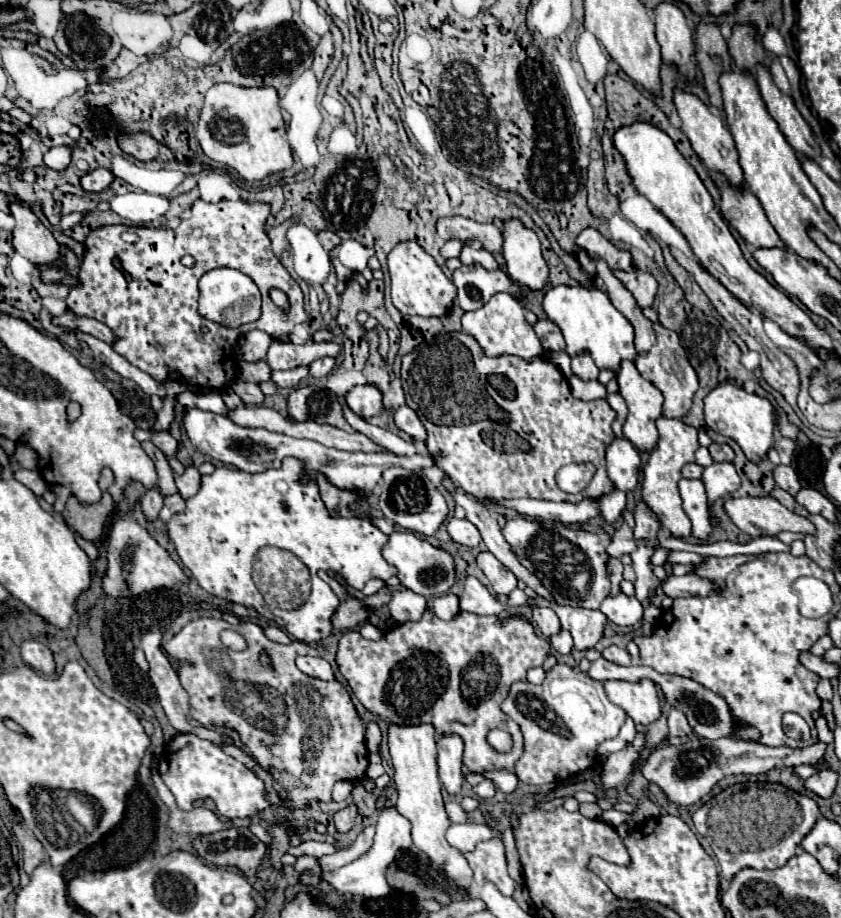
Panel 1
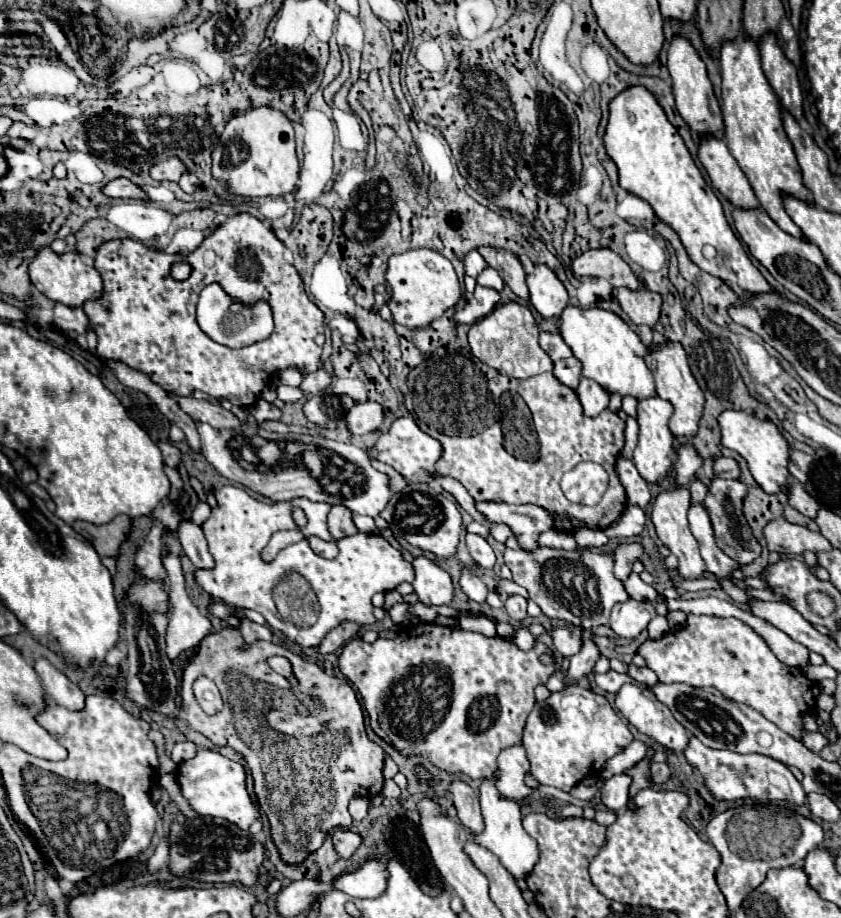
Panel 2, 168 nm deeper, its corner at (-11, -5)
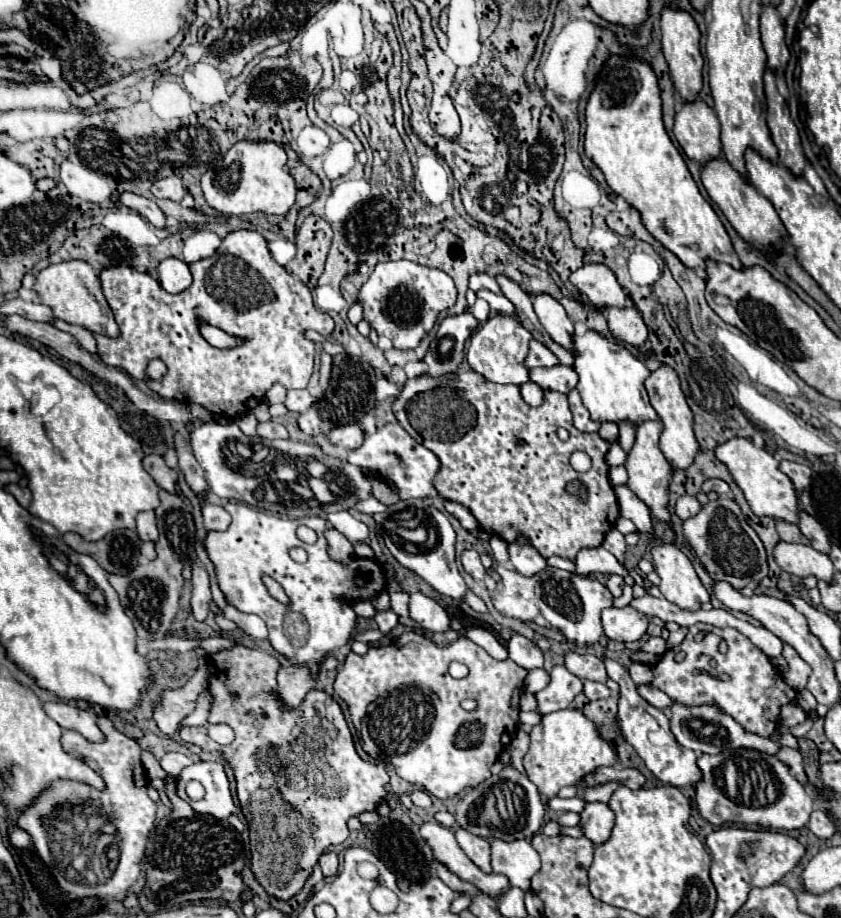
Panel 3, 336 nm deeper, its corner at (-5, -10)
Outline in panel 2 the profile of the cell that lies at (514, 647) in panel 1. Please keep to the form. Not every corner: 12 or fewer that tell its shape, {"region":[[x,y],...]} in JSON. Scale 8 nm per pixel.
{"region":[[419,622],[339,670],[401,756],[483,780],[555,664]]}

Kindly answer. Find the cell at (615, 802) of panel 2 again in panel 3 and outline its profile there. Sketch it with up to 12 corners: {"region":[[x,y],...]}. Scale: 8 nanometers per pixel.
{"region":[[585,803],[581,827],[595,845],[607,841],[615,813],[607,803]]}

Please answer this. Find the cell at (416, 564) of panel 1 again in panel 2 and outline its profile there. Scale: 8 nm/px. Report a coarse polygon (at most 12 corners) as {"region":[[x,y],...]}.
{"region":[[425,556],[415,558],[413,588],[425,606],[453,600],[451,578]]}

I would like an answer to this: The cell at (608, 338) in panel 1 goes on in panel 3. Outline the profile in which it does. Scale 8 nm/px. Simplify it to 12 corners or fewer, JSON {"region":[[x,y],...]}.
{"region":[[573,335],[593,421],[657,419],[649,369],[625,345]]}

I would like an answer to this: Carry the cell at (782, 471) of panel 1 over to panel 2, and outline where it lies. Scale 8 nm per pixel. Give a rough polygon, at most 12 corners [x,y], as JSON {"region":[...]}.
{"region":[[791,482],[789,504],[815,520],[819,502],[803,484]]}

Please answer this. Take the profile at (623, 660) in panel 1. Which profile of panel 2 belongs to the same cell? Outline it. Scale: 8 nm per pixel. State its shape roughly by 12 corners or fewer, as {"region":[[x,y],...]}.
{"region":[[629,664],[627,674],[649,686],[659,684],[655,672]]}

